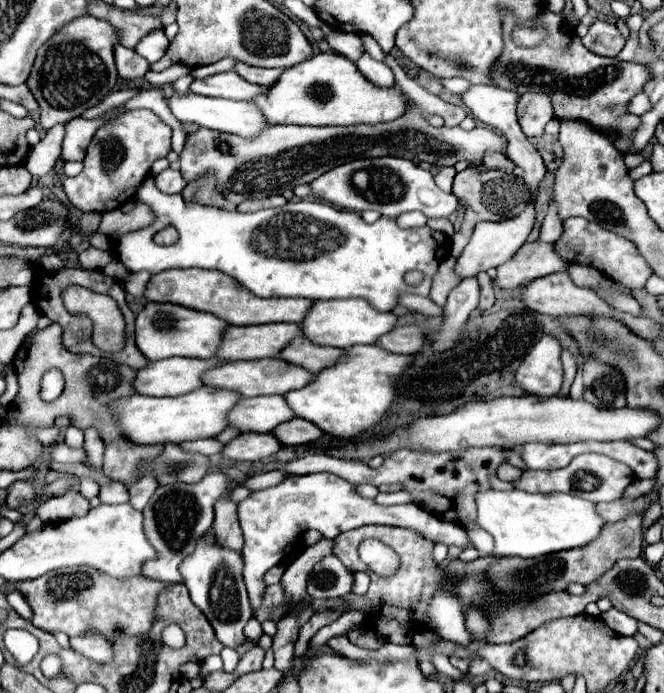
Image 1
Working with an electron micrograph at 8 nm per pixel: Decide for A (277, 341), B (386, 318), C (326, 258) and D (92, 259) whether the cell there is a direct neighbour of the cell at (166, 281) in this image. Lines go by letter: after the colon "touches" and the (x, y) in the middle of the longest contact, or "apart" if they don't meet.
A: touches (265, 323)
B: touches (308, 312)
C: touches (236, 281)
D: apart

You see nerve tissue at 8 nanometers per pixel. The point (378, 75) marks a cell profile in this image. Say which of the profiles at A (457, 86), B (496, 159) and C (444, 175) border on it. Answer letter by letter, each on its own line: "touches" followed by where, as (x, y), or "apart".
A: apart
B: apart
C: apart

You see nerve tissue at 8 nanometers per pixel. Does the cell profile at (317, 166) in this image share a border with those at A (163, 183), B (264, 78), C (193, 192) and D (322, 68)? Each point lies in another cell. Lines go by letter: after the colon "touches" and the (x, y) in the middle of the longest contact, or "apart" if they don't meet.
A: touches (182, 177)
B: apart
C: touches (215, 186)
D: touches (343, 125)

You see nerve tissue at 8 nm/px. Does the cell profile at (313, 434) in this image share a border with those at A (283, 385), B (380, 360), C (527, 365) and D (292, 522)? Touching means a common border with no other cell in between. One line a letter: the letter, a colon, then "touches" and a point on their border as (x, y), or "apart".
A: apart
B: touches (312, 423)
C: apart
D: apart

